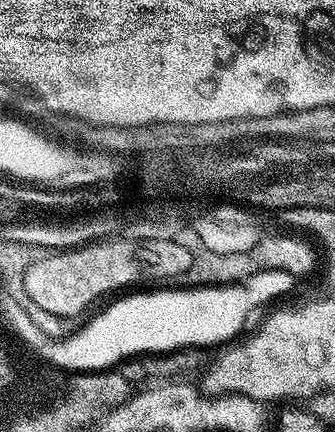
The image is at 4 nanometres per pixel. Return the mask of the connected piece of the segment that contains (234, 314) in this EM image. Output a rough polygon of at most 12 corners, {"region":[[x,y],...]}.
{"region":[[295,278],[129,292],[46,363],[96,372],[236,339]]}

